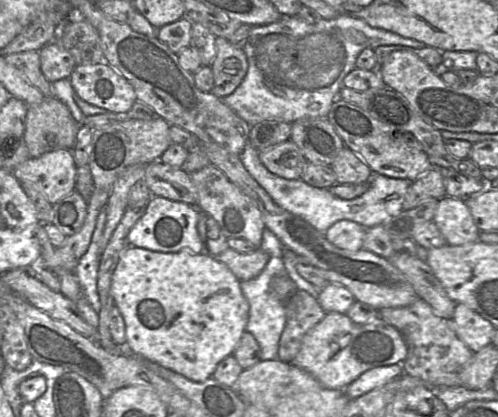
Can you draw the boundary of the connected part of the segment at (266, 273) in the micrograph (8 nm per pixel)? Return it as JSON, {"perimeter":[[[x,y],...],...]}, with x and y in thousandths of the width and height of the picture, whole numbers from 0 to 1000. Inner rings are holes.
{"perimeter":[[[532,544],[520,597],[542,614],[540,626],[518,662],[484,674],[484,691],[502,731],[494,791],[504,796],[518,818],[524,863],[546,863],[558,859],[560,818],[574,779],[572,727],[550,707],[544,691],[548,664],[576,659],[568,631],[570,592],[550,559]]]}

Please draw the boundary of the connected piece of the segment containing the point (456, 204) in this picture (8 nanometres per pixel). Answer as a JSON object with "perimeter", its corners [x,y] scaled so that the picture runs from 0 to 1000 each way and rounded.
{"perimeter":[[[884,475],[867,530],[902,588],[932,588],[962,573],[964,554],[930,477]]]}

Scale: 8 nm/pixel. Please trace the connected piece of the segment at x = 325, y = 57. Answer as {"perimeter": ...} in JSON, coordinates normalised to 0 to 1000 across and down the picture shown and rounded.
{"perimeter":[[[695,36],[645,43],[633,55],[594,38],[566,38],[542,58],[504,62],[488,113],[498,146],[496,177],[466,225],[444,237],[502,302],[532,288],[586,297],[608,283],[653,283],[691,209],[693,182],[715,163],[725,122],[771,108],[855,110]]]}

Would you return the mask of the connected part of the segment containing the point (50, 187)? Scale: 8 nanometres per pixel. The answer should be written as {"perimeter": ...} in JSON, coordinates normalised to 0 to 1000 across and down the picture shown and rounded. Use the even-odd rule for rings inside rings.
{"perimeter":[[[120,357],[58,379],[24,417],[70,444],[106,492],[151,456],[155,398],[143,360]]]}

